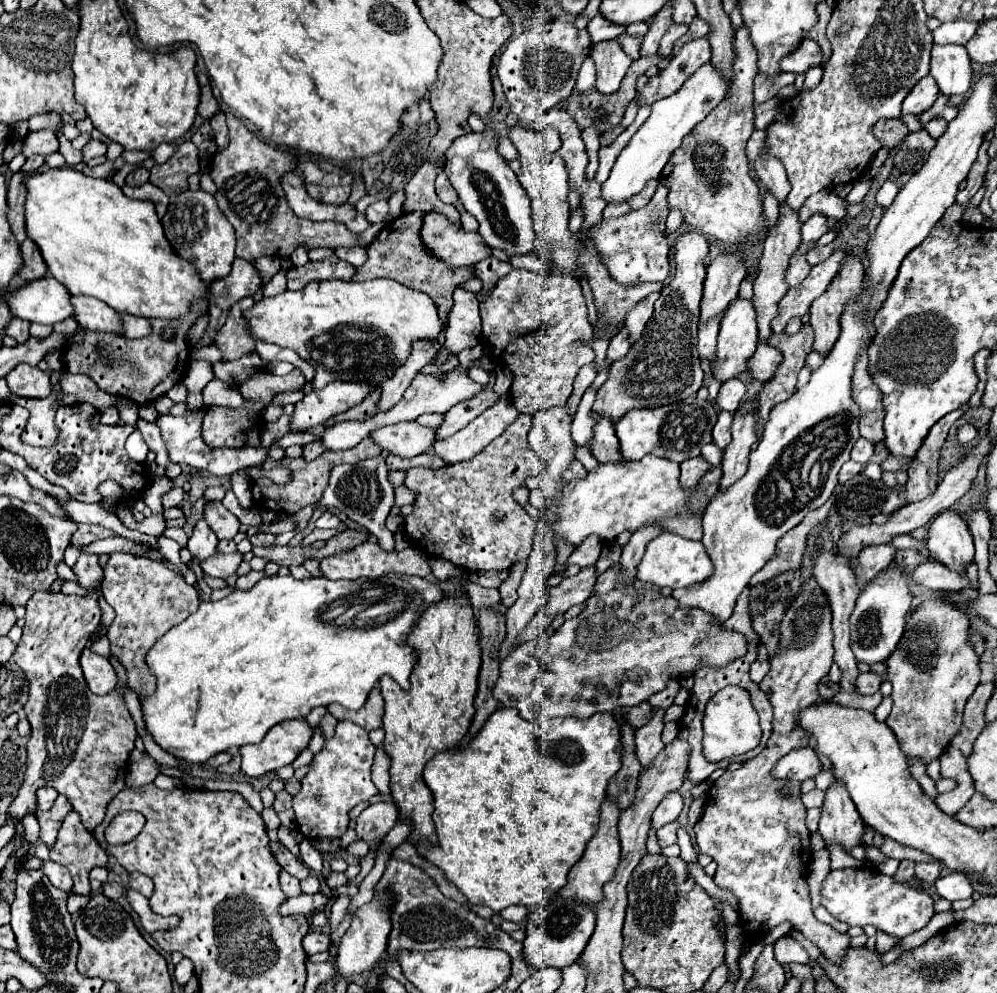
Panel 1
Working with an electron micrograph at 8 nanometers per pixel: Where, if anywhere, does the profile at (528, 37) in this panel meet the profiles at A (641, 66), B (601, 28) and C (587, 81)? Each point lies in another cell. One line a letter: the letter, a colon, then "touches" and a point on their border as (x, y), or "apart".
A: touches (568, 95)
B: touches (588, 36)
C: touches (578, 70)

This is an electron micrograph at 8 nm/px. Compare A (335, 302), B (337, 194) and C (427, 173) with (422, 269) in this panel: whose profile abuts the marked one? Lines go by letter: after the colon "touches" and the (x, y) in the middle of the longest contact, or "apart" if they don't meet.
A: touches (411, 289)
B: apart
C: touches (418, 210)

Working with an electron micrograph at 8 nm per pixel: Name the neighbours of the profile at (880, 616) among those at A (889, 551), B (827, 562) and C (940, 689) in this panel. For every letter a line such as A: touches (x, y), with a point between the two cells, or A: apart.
A: touches (877, 574)
B: touches (849, 630)
C: touches (900, 639)

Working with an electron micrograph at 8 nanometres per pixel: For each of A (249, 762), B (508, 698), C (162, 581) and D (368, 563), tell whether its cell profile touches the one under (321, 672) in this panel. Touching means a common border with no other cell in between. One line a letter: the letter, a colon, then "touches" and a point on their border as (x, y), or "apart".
A: touches (269, 730)
B: apart
C: touches (170, 629)
D: touches (352, 579)

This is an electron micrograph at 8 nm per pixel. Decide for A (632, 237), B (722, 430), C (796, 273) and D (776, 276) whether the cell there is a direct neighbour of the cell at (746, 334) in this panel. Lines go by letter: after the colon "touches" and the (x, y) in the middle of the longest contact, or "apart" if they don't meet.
A: apart
B: apart
C: apart
D: touches (756, 319)

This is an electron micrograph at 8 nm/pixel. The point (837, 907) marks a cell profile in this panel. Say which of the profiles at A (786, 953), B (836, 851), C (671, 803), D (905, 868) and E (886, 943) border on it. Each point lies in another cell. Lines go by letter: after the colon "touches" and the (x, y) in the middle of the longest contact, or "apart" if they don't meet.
A: apart
B: touches (848, 867)
C: apart
D: touches (903, 881)
E: touches (888, 934)

